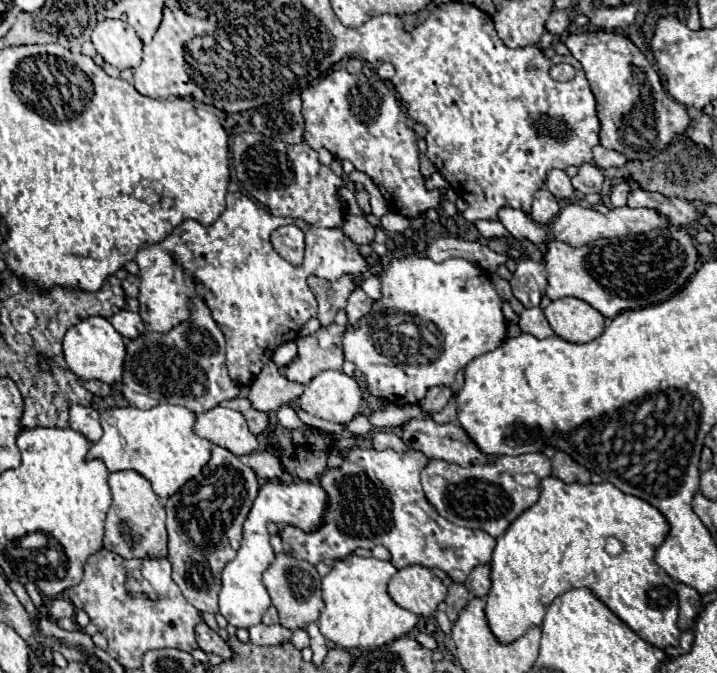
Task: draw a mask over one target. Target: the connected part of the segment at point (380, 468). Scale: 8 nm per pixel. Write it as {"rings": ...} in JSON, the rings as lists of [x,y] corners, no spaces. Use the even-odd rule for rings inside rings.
{"rings":[[[372,447],[348,449],[344,453],[344,463],[324,471],[318,479],[328,495],[324,523],[316,531],[302,531],[294,525],[286,525],[280,533],[284,553],[312,565],[320,561],[332,565],[334,559],[344,559],[358,547],[374,549],[376,545],[384,545],[396,569],[414,563],[428,569],[438,567],[446,571],[452,581],[462,583],[476,565],[490,563],[496,539],[484,531],[458,527],[436,513],[420,485],[420,471],[426,465],[428,457],[414,449],[406,453],[396,453],[392,449],[376,451]]]}

